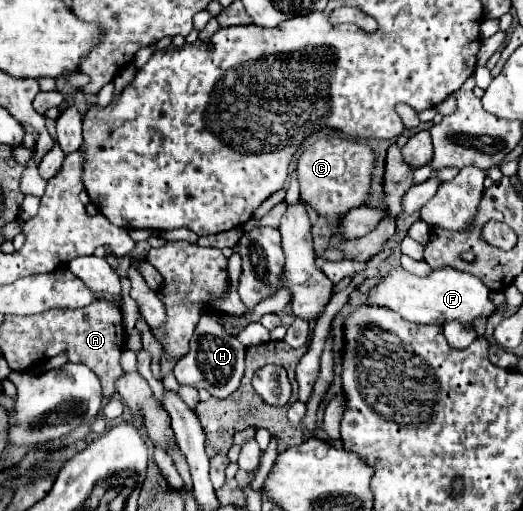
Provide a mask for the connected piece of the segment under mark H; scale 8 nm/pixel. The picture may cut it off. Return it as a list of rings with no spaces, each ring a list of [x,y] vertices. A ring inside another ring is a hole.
[[[214,312],[200,314],[200,322],[190,340],[190,350],[174,366],[174,376],[178,384],[188,384],[194,388],[206,388],[216,398],[230,396],[238,386],[244,374],[244,346],[238,338],[230,336],[220,324]]]

